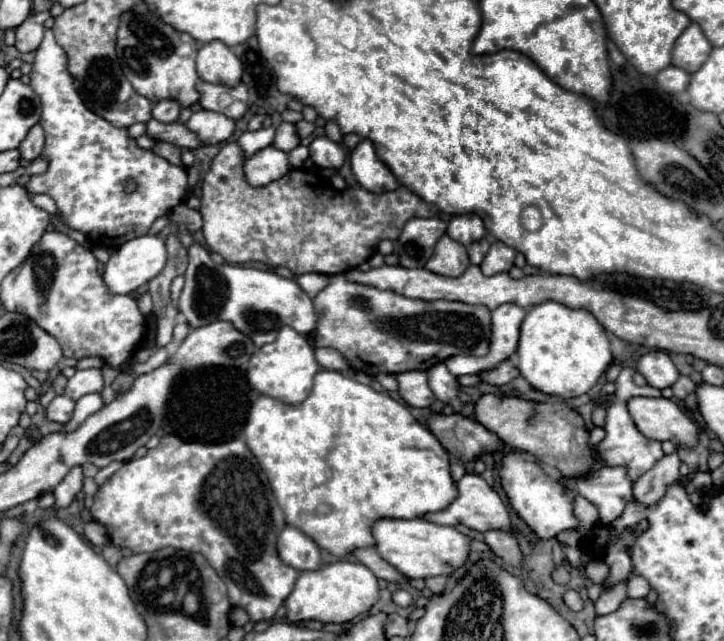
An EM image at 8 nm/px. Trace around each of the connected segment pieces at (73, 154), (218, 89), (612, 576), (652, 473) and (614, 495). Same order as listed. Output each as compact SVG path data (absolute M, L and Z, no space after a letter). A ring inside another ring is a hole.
M50 29L44 31L44 39L36 51L36 59L32 63L30 73L30 87L40 95L42 101L42 117L40 125L44 129L44 149L42 159L48 161L48 169L42 175L32 175L26 183L26 191L32 195L44 193L50 195L56 205L58 213L68 229L82 231L90 237L92 243L102 243L108 247L118 247L118 239L128 241L132 237L142 237L148 233L150 225L162 217L168 215L178 203L182 203L182 197L188 189L186 169L168 163L164 157L156 155L150 149L140 149L136 145L136 139L128 137L128 129L114 127L100 115L92 113L80 99L74 79L68 71L68 57L60 45L56 45L54 33ZM134 181L136 189L126 191L126 183Z
M198 81L196 85L198 91L198 103L202 105L202 109L210 109L210 111L218 111L218 113L228 113L228 117L232 119L240 119L246 109L248 109L248 91L244 83L238 83L236 87L228 87L228 85L214 85L214 83L206 83L206 81Z
M640 521L640 525L638 525L634 531L620 535L620 539L608 549L608 553L604 555L604 561L606 561L606 565L610 567L610 573L608 573L606 581L602 583L604 589L610 589L610 587L614 587L616 583L624 583L624 581L628 579L628 575L630 575L628 547L630 547L632 539L636 537L636 533L644 531L646 527L648 527L648 523L646 523L646 521Z
M676 451L664 455L650 471L646 471L642 477L634 481L634 499L644 505L654 505L666 493L672 481L680 481L680 483L686 481L686 477L678 473L678 467L680 467L680 459Z
M602 467L592 473L588 481L564 479L564 483L568 489L584 495L596 505L602 515L602 521L598 523L602 525L614 521L622 513L626 501L632 499L632 479L628 477L626 467Z

